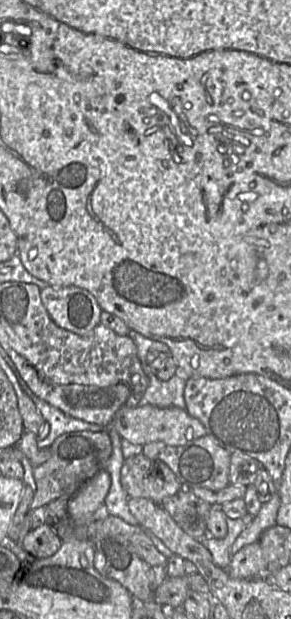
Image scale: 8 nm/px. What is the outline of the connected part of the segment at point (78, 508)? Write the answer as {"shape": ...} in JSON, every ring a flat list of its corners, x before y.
{"shape":[[101,471,82,486,68,502,68,514,78,525,91,523,96,510,104,505,111,486,107,471]]}

